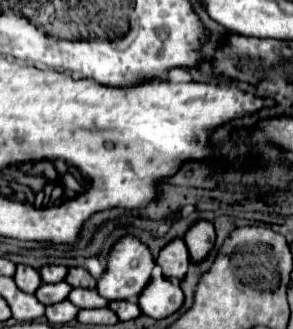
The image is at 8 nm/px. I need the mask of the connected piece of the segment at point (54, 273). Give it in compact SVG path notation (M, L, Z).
M44 266L40 270L40 276L46 284L56 284L56 282L62 282L68 274L68 268L66 266Z

